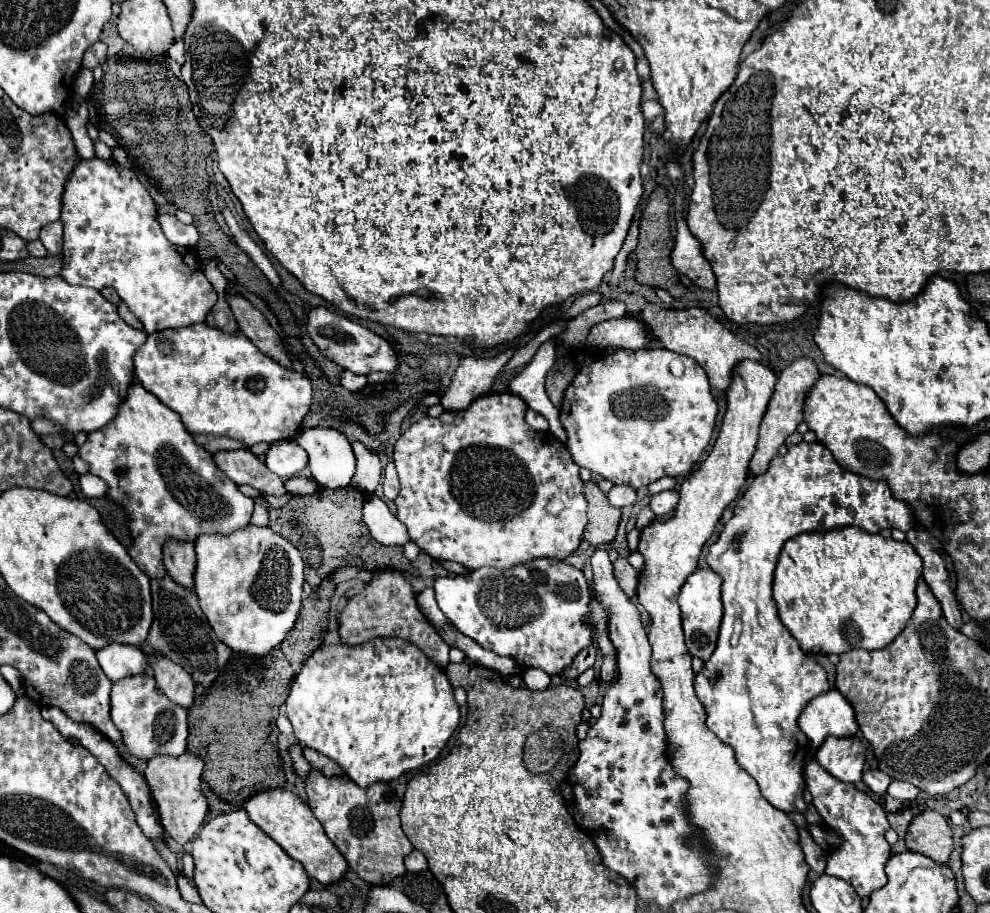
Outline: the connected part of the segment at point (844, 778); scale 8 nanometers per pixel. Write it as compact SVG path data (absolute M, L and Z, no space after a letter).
M828 738L816 752L816 762L840 782L854 784L862 780L866 750L860 738Z

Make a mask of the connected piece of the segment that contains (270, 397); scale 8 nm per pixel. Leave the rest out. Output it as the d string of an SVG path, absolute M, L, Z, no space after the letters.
M194 324L176 330L162 330L148 334L146 344L134 358L138 382L152 392L164 406L182 416L182 422L192 434L228 436L254 446L258 442L278 442L298 436L302 418L310 410L312 386L310 378L302 372L286 370L272 358L262 354L242 332L228 334L208 324Z

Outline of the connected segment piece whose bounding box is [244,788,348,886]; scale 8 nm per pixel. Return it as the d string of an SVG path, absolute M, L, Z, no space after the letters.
M282 788L268 790L268 792L258 792L250 800L246 800L244 810L248 812L248 816L254 824L258 824L294 860L298 860L304 866L304 870L308 872L308 876L314 878L316 882L320 882L322 886L340 882L346 876L348 864L346 864L344 856L338 852L334 842L326 836L322 824L310 812L308 804L304 800L300 800L296 794L292 794L288 790L282 790Z

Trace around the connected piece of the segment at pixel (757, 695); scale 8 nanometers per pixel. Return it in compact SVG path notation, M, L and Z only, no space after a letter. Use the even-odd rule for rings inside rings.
M800 442L800 444L796 444L796 446L790 446L784 456L776 456L776 458L770 462L770 468L768 468L766 474L760 474L760 476L756 476L756 478L752 480L752 484L750 484L750 486L744 490L744 494L736 500L734 516L726 522L724 530L720 532L718 540L710 546L710 552L708 552L708 556L706 556L708 566L710 566L716 574L720 574L720 576L724 578L724 584L722 584L724 618L722 618L722 626L720 626L718 646L716 646L714 654L710 656L710 660L704 662L704 668L700 670L700 674L696 676L696 694L698 694L700 702L702 702L704 708L706 708L706 714L708 714L706 724L708 724L708 728L710 728L712 732L716 732L716 736L722 738L724 744L732 746L732 750L736 752L736 762L756 780L756 784L760 786L762 796L764 796L772 806L776 806L776 808L782 810L782 812L804 812L804 810L808 808L808 804L804 802L804 794L802 794L802 792L804 792L804 786L806 786L806 784L804 784L804 756L806 756L806 750L808 750L808 738L802 734L802 730L798 728L798 722L796 722L796 720L798 720L802 708L804 708L814 696L824 694L824 692L830 690L830 684L828 684L828 678L826 678L826 670L824 670L820 664L816 664L814 660L810 660L810 658L802 652L802 648L800 648L800 644L796 642L796 638L784 628L784 624L782 624L780 618L778 618L776 602L774 602L774 598L772 598L774 568L776 568L780 550L782 550L782 546L786 544L786 540L790 540L790 538L794 538L796 534L802 534L802 532L816 532L816 530L826 532L826 530L834 530L834 528L840 528L840 526L858 526L858 528L862 528L862 530L866 530L866 532L870 532L870 534L878 534L878 532L884 530L884 528L890 528L890 530L898 528L898 530L902 530L902 532L908 532L908 530L914 526L914 514L910 512L910 508L906 508L906 504L902 504L900 500L894 500L894 496L892 496L892 492L890 492L890 486L888 486L884 480L870 480L870 478L866 478L866 476L858 476L858 474L854 474L854 472L848 472L848 470L840 468L838 462L834 460L834 456L830 454L830 450L828 450L824 444L820 444L820 442ZM738 616L742 618L742 632L740 632L740 636L736 638L736 636L734 636L734 620L736 620Z

